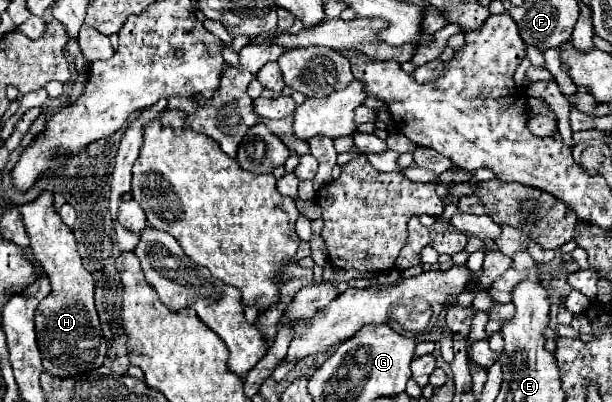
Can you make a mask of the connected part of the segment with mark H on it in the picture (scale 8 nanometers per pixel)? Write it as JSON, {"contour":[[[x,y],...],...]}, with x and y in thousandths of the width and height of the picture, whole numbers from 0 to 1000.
{"contour":[[[74,473],[54,502],[28,512],[47,582],[47,612],[57,642],[74,667],[83,697],[83,726],[60,761],[60,856],[70,886],[70,910],[87,935],[126,935],[168,905],[172,841],[165,831],[162,786],[152,756],[152,687],[139,672],[126,627],[119,572],[109,567],[90,517],[87,478]]]}

